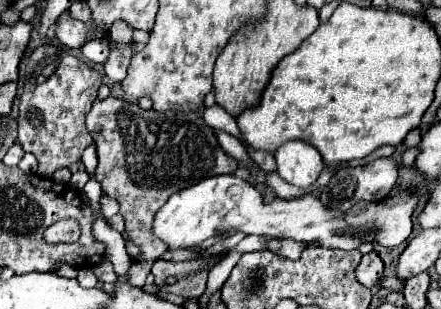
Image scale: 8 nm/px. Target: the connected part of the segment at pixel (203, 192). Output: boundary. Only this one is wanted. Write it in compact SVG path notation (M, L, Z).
M219 175L171 195L171 199L155 213L153 235L171 251L197 247L221 231L243 231L247 235L269 235L275 239L291 237L303 243L319 239L321 247L337 249L357 249L363 241L375 239L385 247L395 247L411 235L411 213L415 205L417 197L409 195L409 191L399 191L393 199L385 199L375 205L361 203L347 213L327 211L313 195L289 201L277 197L273 203L265 205L263 195L249 181L235 175Z

